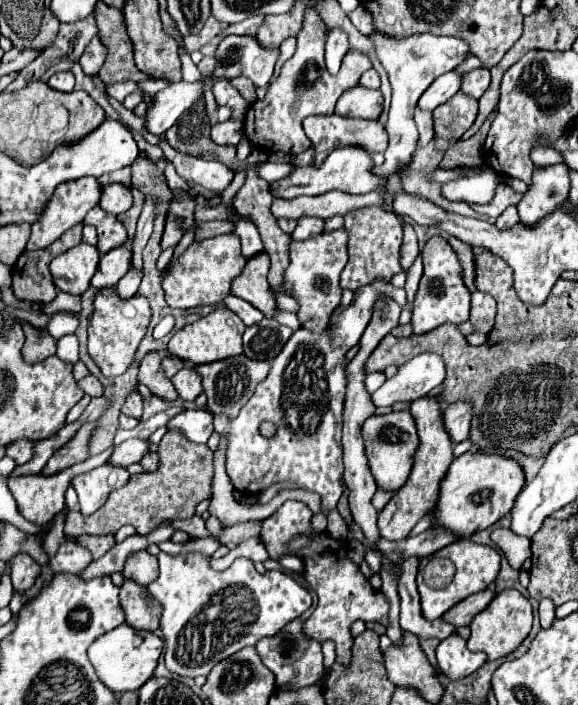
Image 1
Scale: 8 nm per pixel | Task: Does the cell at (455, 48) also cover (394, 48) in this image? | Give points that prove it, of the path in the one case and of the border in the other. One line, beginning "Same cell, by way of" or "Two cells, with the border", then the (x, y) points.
Same cell, by way of (425, 46)

